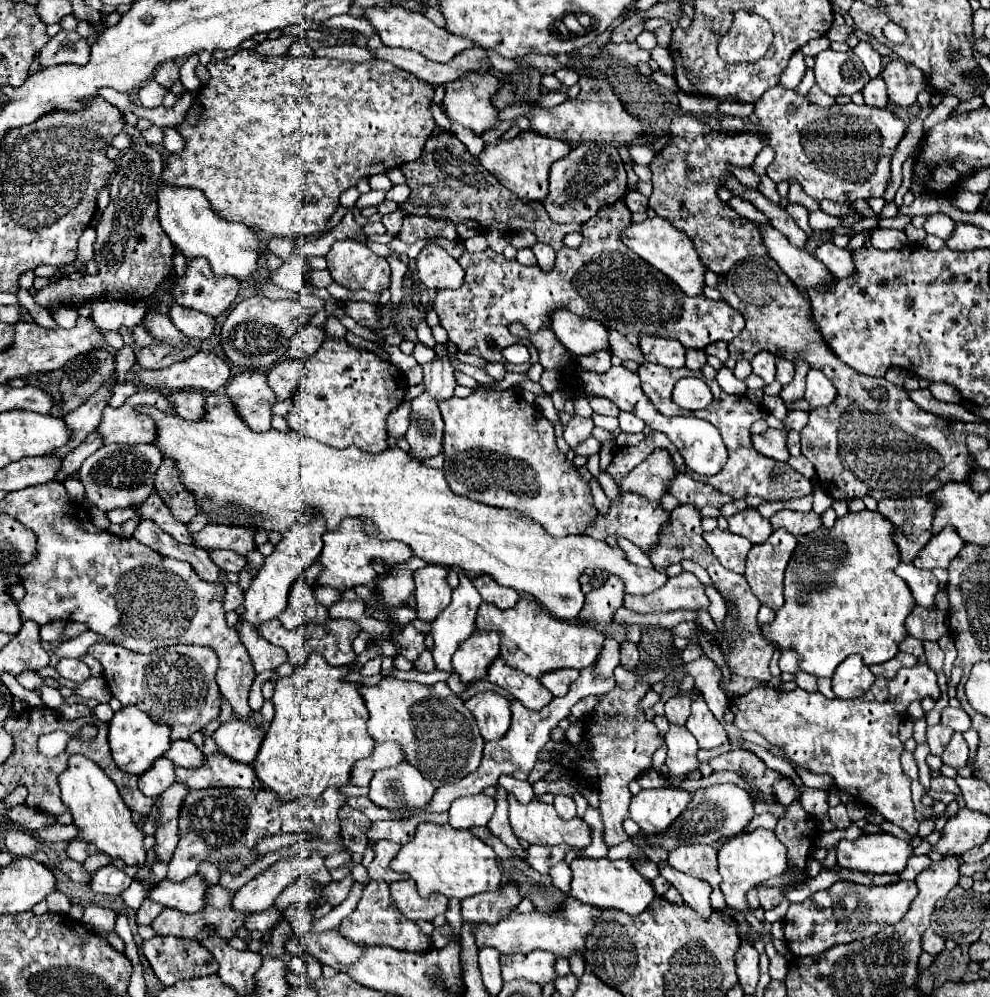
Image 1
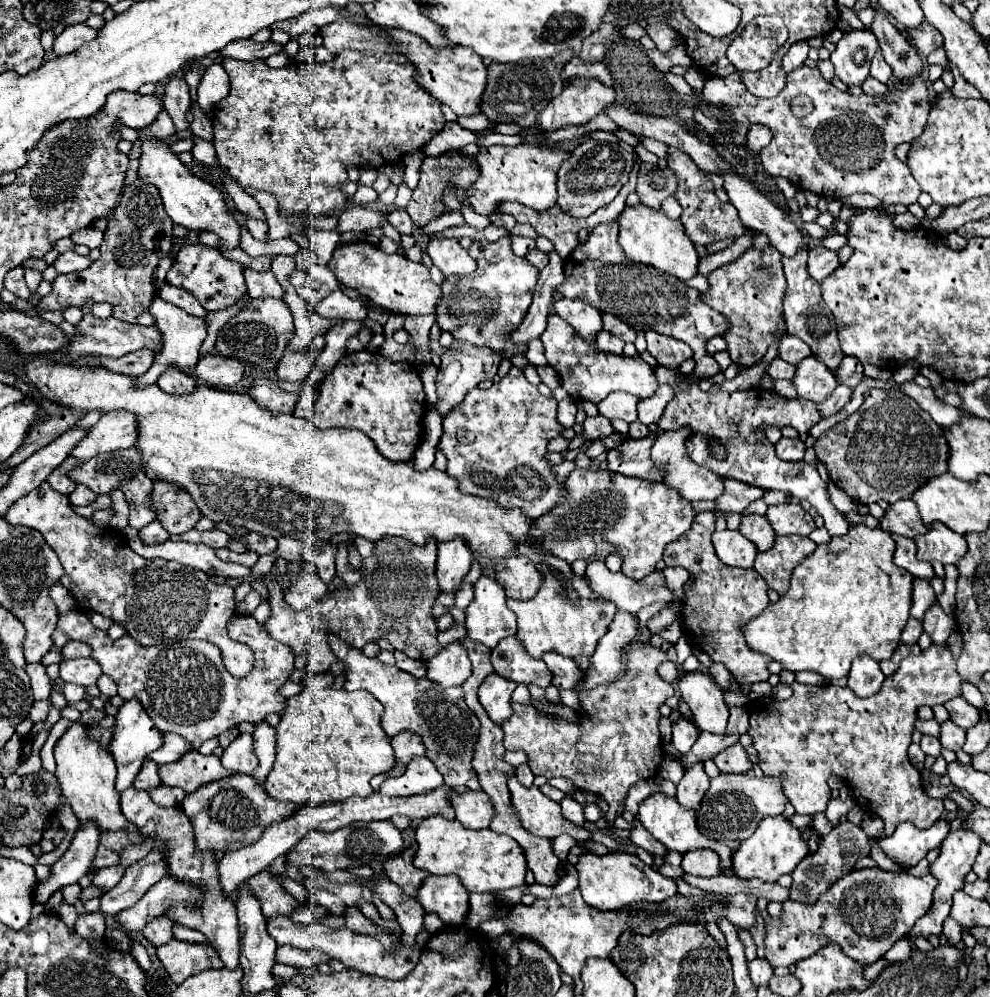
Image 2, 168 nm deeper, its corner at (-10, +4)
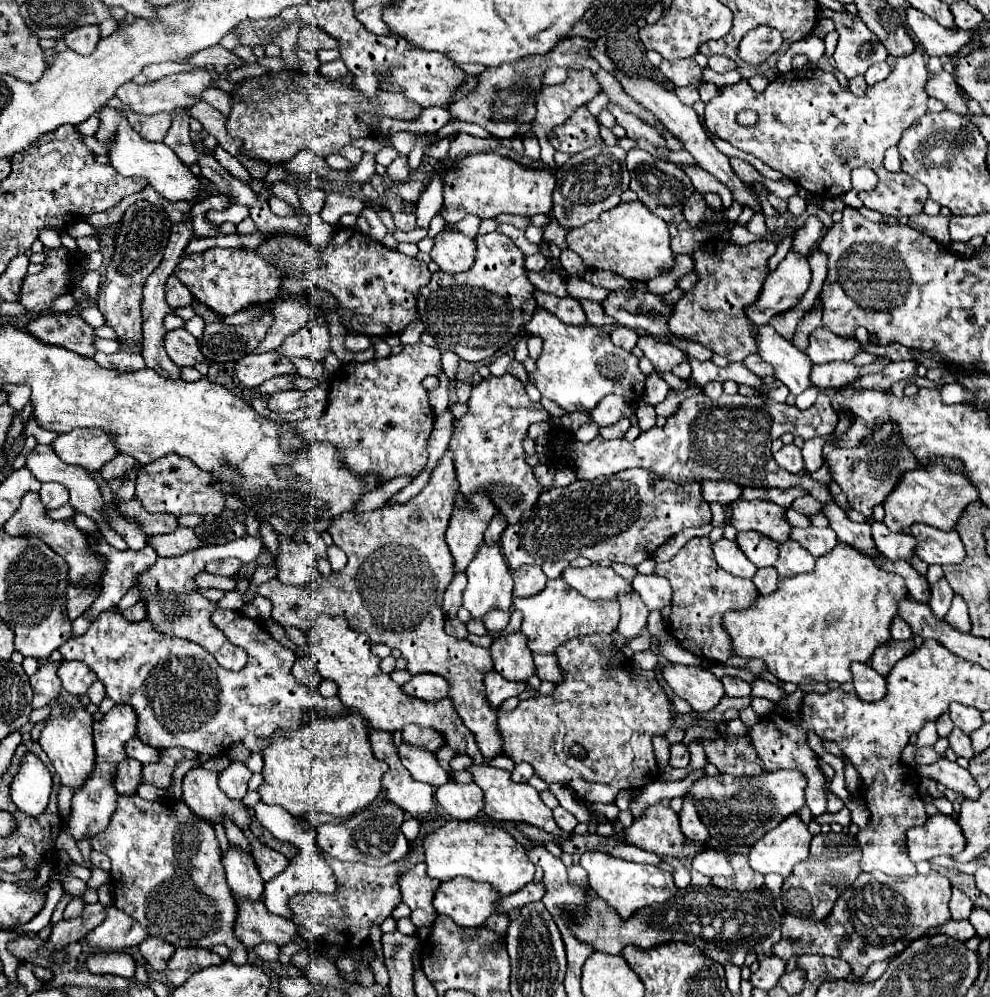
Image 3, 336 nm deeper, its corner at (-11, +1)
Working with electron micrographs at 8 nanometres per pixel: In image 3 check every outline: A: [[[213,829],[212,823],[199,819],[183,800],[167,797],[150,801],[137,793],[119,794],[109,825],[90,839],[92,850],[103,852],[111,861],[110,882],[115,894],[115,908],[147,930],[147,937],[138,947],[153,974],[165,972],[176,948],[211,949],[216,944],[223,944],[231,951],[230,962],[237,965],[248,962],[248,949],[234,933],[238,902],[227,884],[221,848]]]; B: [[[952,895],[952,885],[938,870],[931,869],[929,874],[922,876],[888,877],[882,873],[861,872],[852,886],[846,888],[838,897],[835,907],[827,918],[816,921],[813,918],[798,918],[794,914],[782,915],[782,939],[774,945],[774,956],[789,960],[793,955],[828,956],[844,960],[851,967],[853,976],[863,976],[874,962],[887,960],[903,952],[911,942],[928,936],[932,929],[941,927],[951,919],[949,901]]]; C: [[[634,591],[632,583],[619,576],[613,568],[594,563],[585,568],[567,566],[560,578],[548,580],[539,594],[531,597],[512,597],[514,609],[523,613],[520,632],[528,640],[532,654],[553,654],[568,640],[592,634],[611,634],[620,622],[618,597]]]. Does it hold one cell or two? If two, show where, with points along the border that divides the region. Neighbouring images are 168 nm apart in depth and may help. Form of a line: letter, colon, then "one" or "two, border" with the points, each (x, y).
A: two, border (147, 935), (160, 937), (175, 948)
B: one
C: two, border (560, 576), (568, 585), (589, 599), (617, 599)

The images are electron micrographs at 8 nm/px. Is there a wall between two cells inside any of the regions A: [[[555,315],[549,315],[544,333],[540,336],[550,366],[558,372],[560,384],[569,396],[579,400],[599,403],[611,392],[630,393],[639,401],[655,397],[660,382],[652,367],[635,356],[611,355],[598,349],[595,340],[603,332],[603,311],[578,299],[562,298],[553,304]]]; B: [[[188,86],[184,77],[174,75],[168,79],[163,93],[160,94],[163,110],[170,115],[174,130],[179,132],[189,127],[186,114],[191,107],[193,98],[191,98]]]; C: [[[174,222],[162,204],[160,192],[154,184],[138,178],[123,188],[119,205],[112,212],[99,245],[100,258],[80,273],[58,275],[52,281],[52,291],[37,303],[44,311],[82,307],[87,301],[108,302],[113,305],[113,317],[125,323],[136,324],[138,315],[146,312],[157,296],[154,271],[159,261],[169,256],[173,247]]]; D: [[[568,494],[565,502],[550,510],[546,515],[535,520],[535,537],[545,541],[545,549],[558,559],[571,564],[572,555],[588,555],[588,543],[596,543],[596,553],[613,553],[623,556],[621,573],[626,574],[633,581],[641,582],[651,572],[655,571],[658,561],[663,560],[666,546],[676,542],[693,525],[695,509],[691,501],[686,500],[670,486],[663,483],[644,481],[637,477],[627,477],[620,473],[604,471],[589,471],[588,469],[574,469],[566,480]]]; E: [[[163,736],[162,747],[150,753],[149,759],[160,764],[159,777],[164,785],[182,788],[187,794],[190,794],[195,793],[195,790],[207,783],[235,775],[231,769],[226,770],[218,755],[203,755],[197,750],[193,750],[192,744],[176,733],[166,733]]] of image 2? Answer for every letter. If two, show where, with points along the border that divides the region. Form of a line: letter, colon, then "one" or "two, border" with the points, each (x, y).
A: two, border (556, 314), (582, 337), (594, 340)
B: one
C: one
D: one
E: two, border (192, 750), (185, 752), (173, 762), (160, 765)

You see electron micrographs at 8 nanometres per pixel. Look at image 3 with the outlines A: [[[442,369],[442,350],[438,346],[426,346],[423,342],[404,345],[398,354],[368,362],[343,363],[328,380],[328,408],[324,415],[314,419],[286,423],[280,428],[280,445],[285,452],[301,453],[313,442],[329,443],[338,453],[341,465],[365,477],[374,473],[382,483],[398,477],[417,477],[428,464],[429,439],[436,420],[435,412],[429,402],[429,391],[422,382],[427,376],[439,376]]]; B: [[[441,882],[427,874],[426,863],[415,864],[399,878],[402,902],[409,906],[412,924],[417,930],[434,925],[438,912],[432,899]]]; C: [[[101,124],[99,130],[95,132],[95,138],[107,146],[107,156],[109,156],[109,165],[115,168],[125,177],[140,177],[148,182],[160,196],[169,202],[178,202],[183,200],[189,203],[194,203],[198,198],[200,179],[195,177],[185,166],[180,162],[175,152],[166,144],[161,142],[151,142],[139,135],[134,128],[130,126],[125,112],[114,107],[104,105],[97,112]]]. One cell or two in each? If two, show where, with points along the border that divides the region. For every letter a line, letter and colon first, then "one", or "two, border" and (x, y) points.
A: one
B: one
C: one

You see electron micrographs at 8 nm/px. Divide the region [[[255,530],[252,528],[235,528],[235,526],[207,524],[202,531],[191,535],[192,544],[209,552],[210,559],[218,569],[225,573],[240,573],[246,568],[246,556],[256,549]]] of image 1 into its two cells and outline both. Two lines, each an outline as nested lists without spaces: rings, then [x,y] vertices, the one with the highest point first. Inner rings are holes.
[[[207,524],[202,531],[191,535],[192,544],[199,549],[232,550],[244,558],[256,549],[255,530],[252,528],[235,528],[235,526]]]
[[[215,549],[209,551],[210,559],[218,569],[225,573],[240,573],[246,568],[246,558],[240,556],[239,553],[232,550]]]

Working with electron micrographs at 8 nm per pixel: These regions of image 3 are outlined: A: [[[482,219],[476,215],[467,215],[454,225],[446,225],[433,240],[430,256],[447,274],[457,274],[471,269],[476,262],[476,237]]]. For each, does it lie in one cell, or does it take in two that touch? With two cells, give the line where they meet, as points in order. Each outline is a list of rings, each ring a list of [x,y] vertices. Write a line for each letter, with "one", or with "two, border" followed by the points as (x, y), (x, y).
A: two, border (446, 228), (460, 230), (474, 238)

